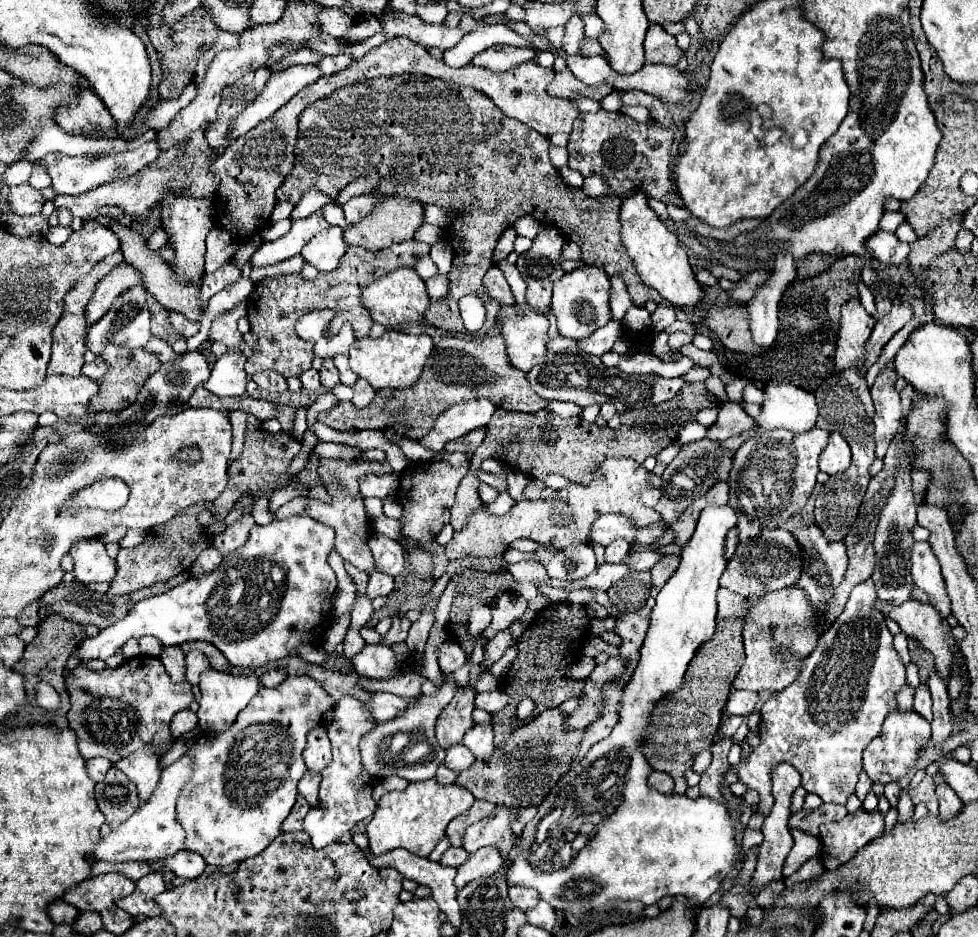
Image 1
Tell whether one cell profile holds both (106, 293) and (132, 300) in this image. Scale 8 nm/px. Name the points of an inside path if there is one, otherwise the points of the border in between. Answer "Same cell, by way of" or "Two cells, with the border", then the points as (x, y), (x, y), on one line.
Two cells, with the border (87, 327), (101, 320), (104, 314), (107, 314), (112, 309), (116, 298), (127, 292), (127, 289), (142, 284)

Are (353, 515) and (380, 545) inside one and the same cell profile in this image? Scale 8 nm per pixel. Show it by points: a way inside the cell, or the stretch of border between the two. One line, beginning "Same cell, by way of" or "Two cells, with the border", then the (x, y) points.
Two cells, with the border (373, 531), (371, 533), (371, 537), (369, 537), (368, 546), (372, 551), (376, 569)

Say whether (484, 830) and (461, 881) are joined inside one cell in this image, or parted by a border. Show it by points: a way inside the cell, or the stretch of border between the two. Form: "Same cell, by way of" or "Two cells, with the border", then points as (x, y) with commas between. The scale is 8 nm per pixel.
Two cells, with the border (469, 855), (475, 854), (480, 848), (494, 845), (498, 847), (499, 853), (501, 853), (503, 857)

